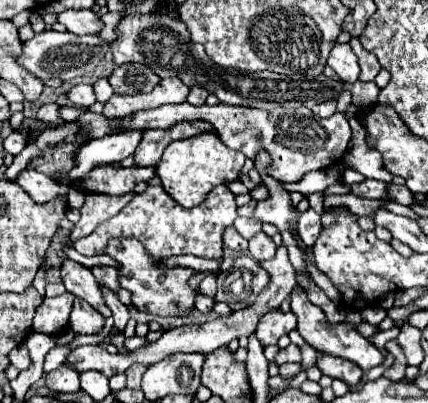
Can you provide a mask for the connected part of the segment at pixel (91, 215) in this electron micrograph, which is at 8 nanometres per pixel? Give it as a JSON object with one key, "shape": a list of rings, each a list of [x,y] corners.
{"shape":[[[91,193],[85,197],[85,205],[81,209],[81,219],[75,223],[69,239],[75,241],[79,237],[87,237],[89,233],[95,231],[95,227],[113,215],[117,215],[137,193],[125,193],[125,195],[115,195],[107,197],[105,193]]]}

